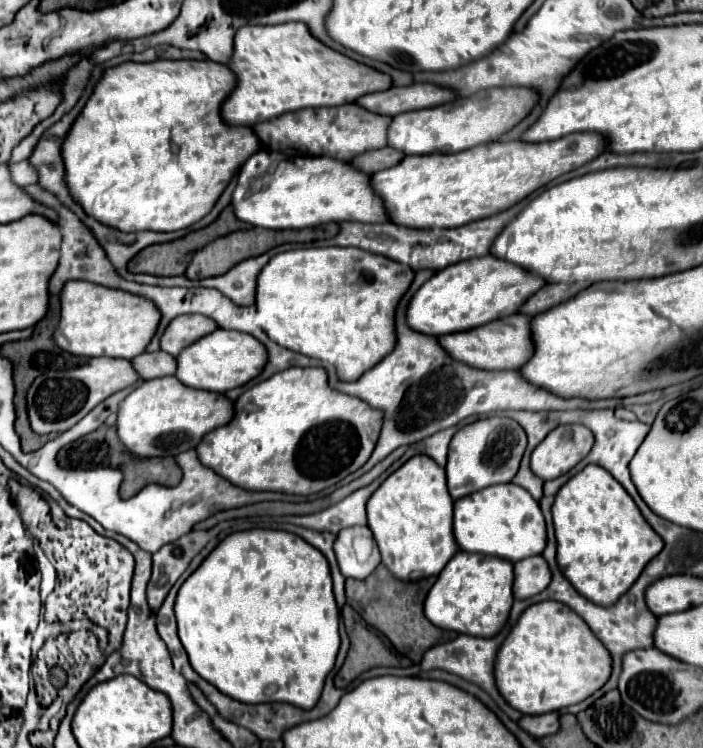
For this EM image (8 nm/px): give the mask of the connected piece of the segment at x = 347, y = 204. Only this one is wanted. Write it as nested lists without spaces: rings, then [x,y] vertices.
[[[260,150],[254,156],[250,156],[250,160],[242,166],[240,174],[238,174],[238,184],[232,196],[232,206],[236,216],[242,222],[248,222],[252,226],[262,226],[262,228],[270,228],[270,230],[286,230],[286,228],[310,228],[310,226],[320,226],[320,224],[328,224],[328,222],[346,222],[346,220],[354,220],[354,222],[374,222],[374,224],[384,224],[390,222],[386,220],[386,212],[382,212],[382,200],[378,200],[378,196],[374,196],[374,192],[370,192],[370,174],[360,174],[350,162],[340,162],[334,158],[310,158],[310,156],[296,156],[296,158],[288,158],[284,154],[278,152],[270,152],[270,150]]]

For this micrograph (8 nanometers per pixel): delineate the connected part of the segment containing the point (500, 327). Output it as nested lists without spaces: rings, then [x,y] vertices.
[[[506,316],[484,326],[454,332],[450,336],[440,336],[442,348],[456,360],[462,360],[474,368],[482,370],[514,370],[520,368],[526,360],[530,360],[530,320],[532,316]]]

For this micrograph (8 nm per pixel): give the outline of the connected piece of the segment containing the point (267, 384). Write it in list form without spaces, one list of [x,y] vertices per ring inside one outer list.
[[[288,368],[284,372],[274,374],[268,380],[252,386],[250,390],[246,390],[236,400],[236,404],[234,404],[234,418],[232,418],[232,422],[228,422],[226,426],[220,426],[220,428],[212,430],[210,434],[206,434],[196,450],[198,450],[200,462],[204,466],[210,466],[214,472],[218,472],[220,476],[224,476],[226,480],[230,480],[232,484],[236,484],[240,488],[246,488],[246,490],[274,490],[274,492],[308,496],[308,494],[316,494],[320,490],[324,490],[324,488],[328,488],[332,484],[338,484],[342,478],[346,478],[348,474],[352,474],[354,470],[364,466],[366,460],[370,458],[370,454],[376,448],[376,442],[378,442],[378,436],[380,436],[380,428],[382,428],[382,412],[378,412],[376,408],[368,408],[368,404],[364,400],[360,400],[360,398],[346,396],[346,394],[330,388],[328,386],[328,372],[324,368]]]

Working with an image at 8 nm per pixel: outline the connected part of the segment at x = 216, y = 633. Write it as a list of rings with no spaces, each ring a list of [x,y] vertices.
[[[254,528],[254,530],[244,530],[244,532],[234,532],[226,536],[210,554],[208,558],[198,566],[196,572],[192,572],[186,582],[180,586],[178,596],[176,596],[176,620],[178,620],[178,636],[184,644],[184,650],[188,652],[192,668],[206,678],[212,686],[216,686],[222,694],[232,696],[238,702],[246,704],[260,704],[260,702],[288,702],[298,708],[310,710],[318,702],[322,694],[324,680],[328,672],[334,668],[336,652],[340,648],[340,634],[338,634],[338,606],[334,600],[332,592],[332,578],[330,578],[330,568],[326,564],[326,558],[322,552],[318,552],[314,546],[306,544],[302,538],[296,534],[284,532],[284,530],[264,530],[264,528]]]

